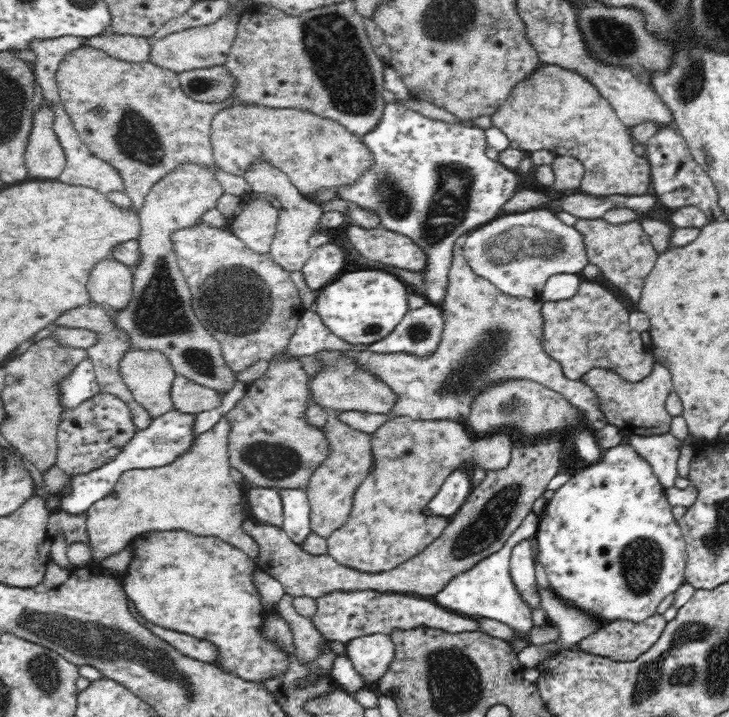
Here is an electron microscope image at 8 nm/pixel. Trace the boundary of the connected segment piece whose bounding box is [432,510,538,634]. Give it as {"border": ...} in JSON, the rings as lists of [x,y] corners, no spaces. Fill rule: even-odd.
{"border":[[[530,510],[520,522],[520,526],[510,534],[504,548],[496,550],[496,554],[490,554],[488,558],[482,558],[474,568],[462,570],[460,574],[456,574],[452,580],[448,580],[446,586],[442,586],[442,590],[436,596],[432,596],[432,600],[440,608],[446,608],[454,614],[460,614],[466,618],[492,618],[492,620],[508,624],[516,632],[522,632],[522,634],[528,632],[532,628],[532,608],[528,606],[528,600],[522,598],[520,588],[512,580],[510,566],[512,566],[512,548],[516,546],[516,542],[536,536],[536,530],[538,530],[536,520],[538,520],[538,514]]]}

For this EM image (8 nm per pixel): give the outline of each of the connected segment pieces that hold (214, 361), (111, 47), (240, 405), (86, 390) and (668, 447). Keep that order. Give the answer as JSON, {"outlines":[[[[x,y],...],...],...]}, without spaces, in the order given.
{"outlines":[[[[194,162],[180,164],[166,174],[148,194],[140,212],[140,236],[138,236],[138,264],[132,270],[132,298],[130,302],[112,312],[112,324],[120,334],[128,338],[128,348],[156,350],[164,354],[176,374],[184,374],[212,390],[232,390],[238,380],[228,370],[220,342],[206,330],[192,310],[192,290],[178,266],[170,234],[178,228],[202,224],[202,218],[220,206],[226,196],[224,184],[218,180],[218,166],[202,166]]],[[[114,32],[84,38],[82,46],[102,50],[102,52],[110,54],[112,58],[120,58],[126,62],[148,62],[148,56],[152,52],[150,38],[140,38],[140,36],[130,36],[130,34],[114,34]]],[[[286,350],[268,362],[270,366],[264,372],[264,376],[248,384],[246,394],[226,414],[228,424],[230,424],[230,434],[228,434],[230,464],[240,468],[244,476],[244,484],[250,484],[252,488],[278,488],[278,490],[280,488],[294,488],[294,490],[306,488],[314,472],[332,454],[332,446],[328,444],[326,430],[312,426],[306,420],[306,410],[308,410],[308,400],[310,400],[310,376],[300,366],[300,360],[296,356],[292,356],[292,360],[284,364],[278,364],[276,360],[282,358],[284,354]]],[[[90,358],[78,362],[76,368],[72,368],[64,380],[60,380],[56,390],[58,390],[60,406],[64,408],[64,412],[74,410],[82,402],[88,402],[92,396],[100,394],[102,388],[98,384],[94,362]]],[[[630,434],[630,436],[624,436],[624,440],[650,462],[662,488],[674,492],[674,480],[678,476],[676,462],[680,458],[682,442],[676,440],[672,434],[662,434],[662,436]]]]}

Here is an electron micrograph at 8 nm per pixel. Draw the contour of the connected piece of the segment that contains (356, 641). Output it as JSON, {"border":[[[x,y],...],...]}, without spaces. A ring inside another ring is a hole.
{"border":[[[386,634],[352,638],[352,642],[348,642],[346,646],[348,660],[366,686],[376,686],[380,678],[390,672],[390,666],[396,660],[394,640]]]}

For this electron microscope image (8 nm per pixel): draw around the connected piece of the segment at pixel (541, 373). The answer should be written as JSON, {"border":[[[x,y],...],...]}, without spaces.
{"border":[[[456,242],[450,282],[442,304],[446,326],[438,350],[428,358],[414,354],[380,354],[370,350],[342,350],[342,356],[346,360],[350,358],[358,364],[358,368],[390,386],[396,394],[396,404],[386,414],[390,418],[404,416],[412,420],[456,420],[466,424],[472,410],[472,400],[482,388],[492,382],[518,378],[540,382],[562,394],[584,414],[588,426],[596,432],[608,424],[596,402],[596,394],[582,380],[568,380],[562,374],[562,366],[542,350],[540,308],[542,300],[510,298],[492,282],[478,276],[470,268],[460,242]]]}

